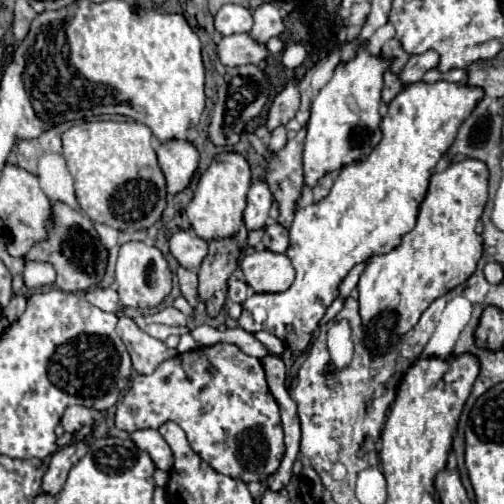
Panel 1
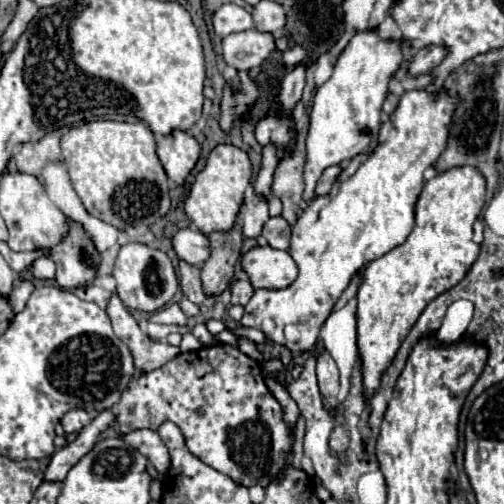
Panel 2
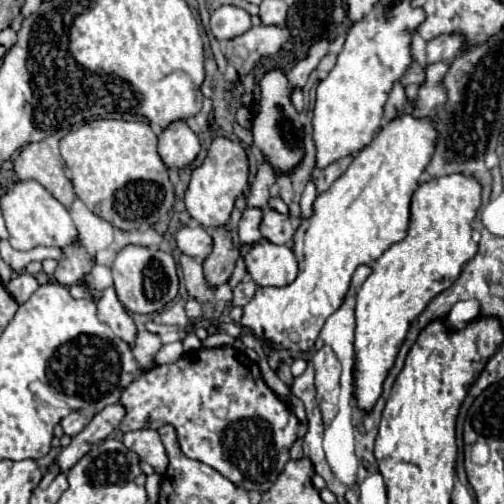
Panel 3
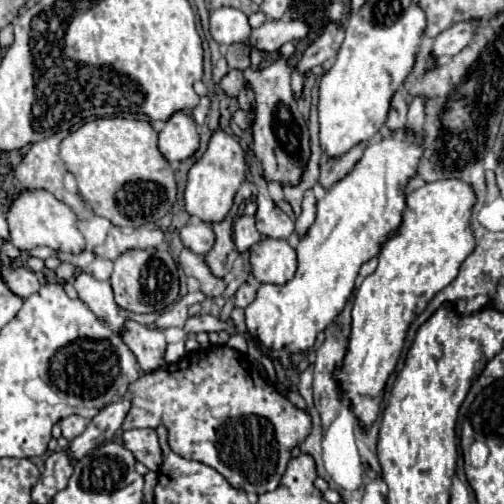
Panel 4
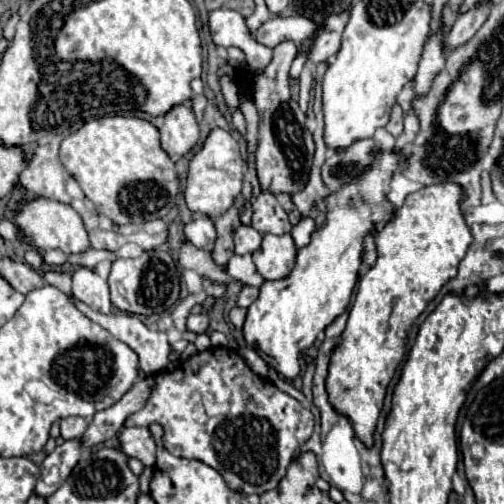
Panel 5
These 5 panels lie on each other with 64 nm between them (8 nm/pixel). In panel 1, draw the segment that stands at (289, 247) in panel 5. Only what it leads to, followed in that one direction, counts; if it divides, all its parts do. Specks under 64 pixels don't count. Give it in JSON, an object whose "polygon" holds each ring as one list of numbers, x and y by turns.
{"polygon":[[254,250,240,262,246,284,254,292,284,292,292,286,296,270,286,254,272,250]]}

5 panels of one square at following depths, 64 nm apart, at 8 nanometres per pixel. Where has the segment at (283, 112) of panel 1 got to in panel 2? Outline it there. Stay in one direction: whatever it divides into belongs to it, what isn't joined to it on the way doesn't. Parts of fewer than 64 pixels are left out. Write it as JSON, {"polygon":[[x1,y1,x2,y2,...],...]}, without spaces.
{"polygon":[[298,64,282,80,282,88,280,88,280,96,278,96,278,102,280,102,282,110,288,110,288,112,294,110,296,102,302,98,304,84,306,84,306,66,304,64]]}

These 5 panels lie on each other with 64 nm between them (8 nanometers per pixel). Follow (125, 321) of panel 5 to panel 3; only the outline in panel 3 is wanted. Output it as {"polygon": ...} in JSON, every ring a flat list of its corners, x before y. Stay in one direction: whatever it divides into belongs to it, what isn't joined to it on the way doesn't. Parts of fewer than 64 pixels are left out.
{"polygon":[[138,330,136,332,132,352,134,352,134,358,138,360,138,364,142,366,142,370,150,370,150,368,156,366,154,356,158,354,160,348,162,348,162,340,160,340,158,334,152,334,148,330]]}

